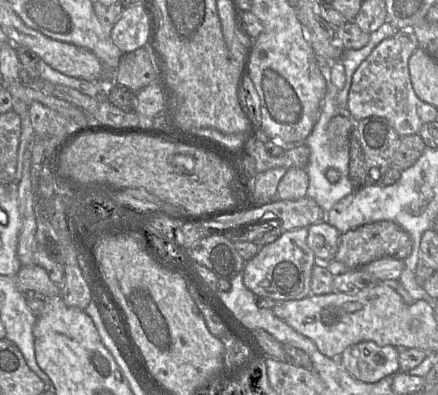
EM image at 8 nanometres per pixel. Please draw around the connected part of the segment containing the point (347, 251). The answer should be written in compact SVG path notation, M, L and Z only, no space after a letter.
M389 220L365 224L340 234L337 242L335 260L346 264L350 269L360 267L381 259L405 260L411 253L412 240L409 234L397 223Z

